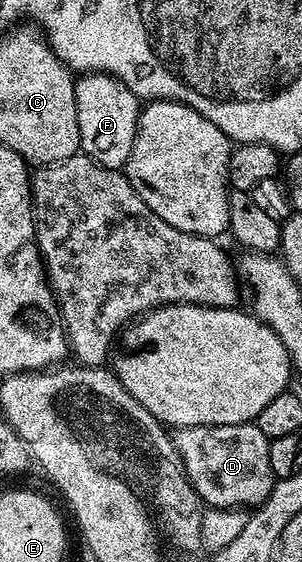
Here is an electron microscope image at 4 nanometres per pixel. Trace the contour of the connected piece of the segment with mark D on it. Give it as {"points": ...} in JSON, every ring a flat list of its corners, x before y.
{"points":[[258,424,185,425,174,430,173,440,178,460,204,506,213,509,258,507,275,486,277,479,273,467,269,467,271,442]]}

